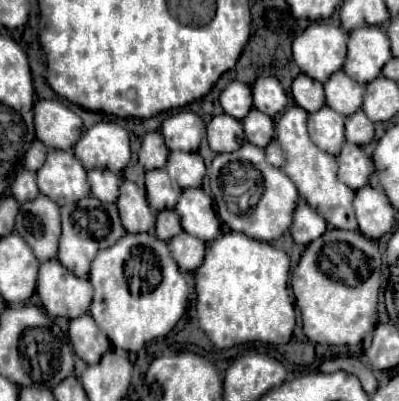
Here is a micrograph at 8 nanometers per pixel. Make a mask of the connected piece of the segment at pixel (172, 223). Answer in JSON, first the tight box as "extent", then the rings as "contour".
{"extent":[157,211,181,241],"contour":[[[161,211],[157,213],[157,237],[163,241],[173,239],[177,233],[181,233],[181,221],[175,211]]]}

